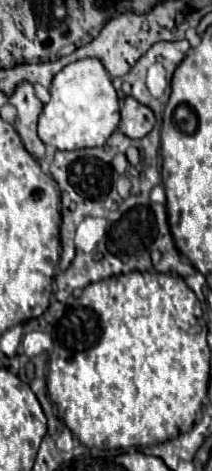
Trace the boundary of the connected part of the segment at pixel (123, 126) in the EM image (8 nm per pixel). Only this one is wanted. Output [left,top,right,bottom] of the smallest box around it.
[120,97,154,139]

